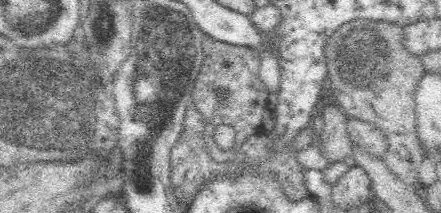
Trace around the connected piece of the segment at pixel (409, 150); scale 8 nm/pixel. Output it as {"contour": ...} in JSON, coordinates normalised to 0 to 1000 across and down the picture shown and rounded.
{"contour":[[[807,89],[771,136],[739,192],[739,305],[753,380],[753,460],[771,512],[807,559],[825,559],[862,596],[880,653],[880,718],[866,732],[871,770],[918,850],[937,897],[955,897],[948,784],[961,746],[952,662],[943,643],[939,568],[939,432],[957,352],[957,263],[930,258],[939,239],[916,178],[916,117],[880,99]]]}

